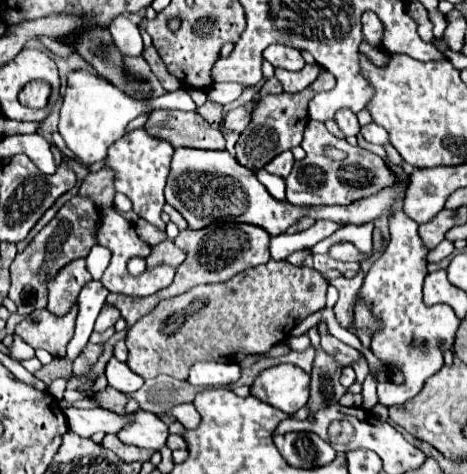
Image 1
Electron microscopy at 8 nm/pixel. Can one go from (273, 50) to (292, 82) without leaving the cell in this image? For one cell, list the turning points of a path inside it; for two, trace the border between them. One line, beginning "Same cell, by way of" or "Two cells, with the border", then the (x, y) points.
Two cells, with the border (275, 68), (282, 68), (291, 72), (298, 72), (301, 71), (307, 64)

